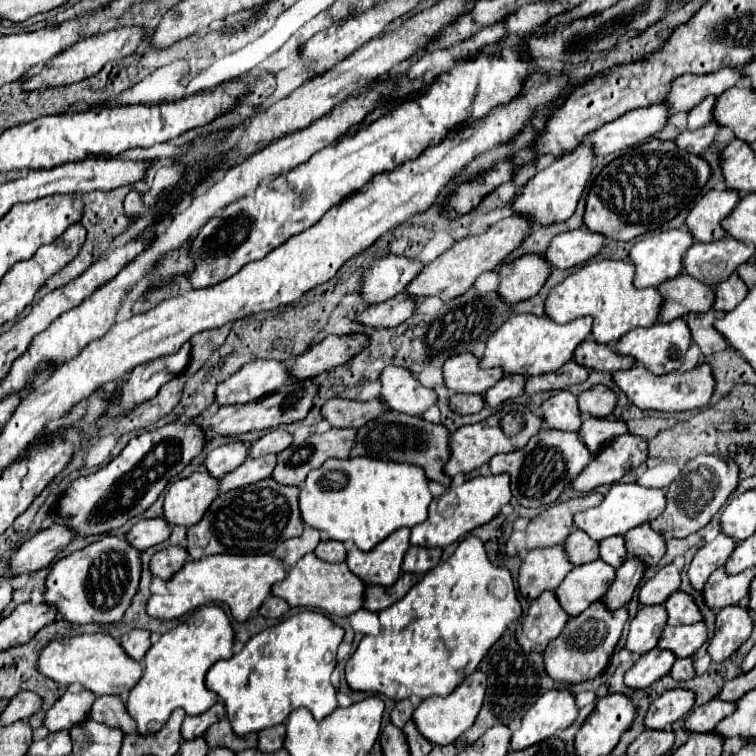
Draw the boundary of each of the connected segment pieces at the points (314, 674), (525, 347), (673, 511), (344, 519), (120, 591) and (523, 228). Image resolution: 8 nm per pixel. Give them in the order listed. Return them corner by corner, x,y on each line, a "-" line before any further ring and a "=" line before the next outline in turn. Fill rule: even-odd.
318,611
296,613
254,635
238,655
214,663
208,669
206,687
224,703
232,731
240,737
284,723
290,711
298,707
308,709
320,721
338,707
330,675
336,667
336,651
342,637
344,629
326,615
=
514,315
508,319
498,331
494,331
488,337
486,351
480,357
480,367
500,367
504,375
542,375
548,371
558,371
564,363
572,359
574,349
590,335
592,319
580,317
570,323
558,325
548,317
536,317
536,315
=
698,455
686,463
682,473
666,487
666,509
650,525
658,533
670,533
676,539
700,531
726,503
738,485
738,465
720,455
=
354,457
328,459
324,467
308,473
298,501
304,525
324,531
332,541
352,541
358,549
370,551
396,529
424,523
432,495
420,467
=
122,535
104,539
74,551
56,561
46,577
44,603
56,611
70,625
86,623
118,623
130,607
140,581
140,551
136,551
=
508,215
506,219
502,219
494,227
490,227
486,233
476,235
476,237
464,237
464,239
456,241
448,251
444,251
430,265
424,267
420,271
420,275
416,275
416,279
412,279
412,283
408,283
404,293
408,297
412,297
414,301
422,301
430,295
436,295
442,301
464,295
484,271
492,271
522,243
522,239
528,235
530,227
532,225
528,223
526,217

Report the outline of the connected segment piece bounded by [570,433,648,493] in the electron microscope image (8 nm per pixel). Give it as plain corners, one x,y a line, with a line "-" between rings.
620,435
608,447
604,447
592,463
572,479
570,487
588,493
606,483
618,483
632,467
638,467
648,459
648,445
642,437

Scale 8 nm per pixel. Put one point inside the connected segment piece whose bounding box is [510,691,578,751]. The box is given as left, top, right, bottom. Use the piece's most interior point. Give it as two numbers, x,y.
555,710

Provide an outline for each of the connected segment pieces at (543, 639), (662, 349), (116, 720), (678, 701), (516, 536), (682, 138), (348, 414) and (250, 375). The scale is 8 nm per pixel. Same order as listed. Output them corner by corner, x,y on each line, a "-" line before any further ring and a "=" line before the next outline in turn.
544,591
530,603
528,613
516,625
516,641
524,651
542,653
548,643
560,635
568,623
568,615
562,611
556,595
=
674,319
672,323
656,323
646,329
642,327
632,329
614,345
614,351
626,357
632,357
636,363
642,363
642,367
646,367
654,375
664,375
664,373
676,371
682,365
690,341
692,341
692,335
684,319
=
98,697
90,709
90,719
104,723
108,727
118,727
126,735
136,731
136,723
130,719
124,703
118,697
=
670,689
656,697
644,717
646,729
668,729
674,721
682,719
694,705
694,693
686,689
=
590,493
586,497
568,499
564,503
556,503
534,517
524,531
514,531
506,543
506,555
514,557
522,551
562,545
574,525
572,517
578,511
586,511
596,507
604,497
600,493
=
708,123
708,125
700,127
700,129
696,129
696,131
684,129
674,139
676,141
676,147
680,147
682,151
688,151
692,155
700,155
714,141
714,135
718,133
718,129
720,127
716,123
=
328,399
322,409
320,415
322,419
326,419
332,427
338,429
346,429
346,427
354,427
360,429
364,423
384,415
388,409
380,403
380,399
374,401
348,401
348,399
=
256,359
246,363
240,371
236,371
226,381
222,381
216,387
214,401
220,407
242,405
272,395
286,383
290,383
290,375
284,361

